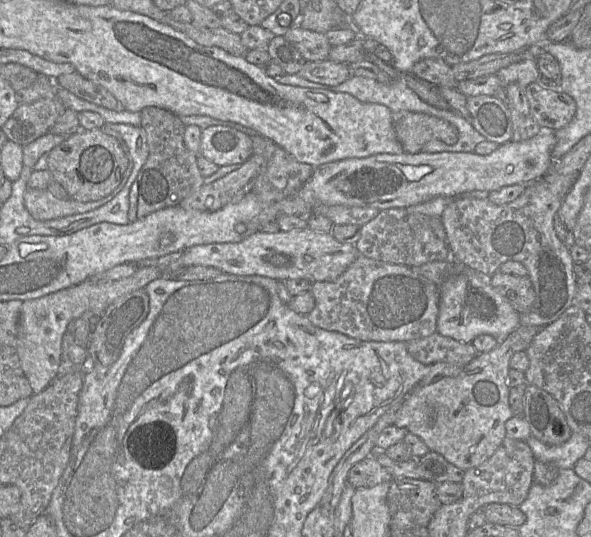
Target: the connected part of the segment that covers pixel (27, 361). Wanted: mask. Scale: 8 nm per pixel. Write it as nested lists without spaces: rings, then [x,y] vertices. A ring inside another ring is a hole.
[[[140,267],[133,275],[116,281],[85,281],[73,287],[24,301],[18,321],[17,353],[33,394],[44,390],[58,374],[62,360],[62,338],[68,324],[76,318],[98,319],[116,299],[163,276],[157,267]]]

